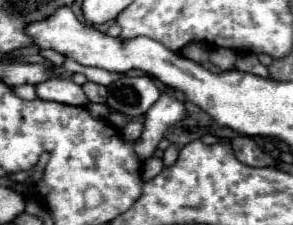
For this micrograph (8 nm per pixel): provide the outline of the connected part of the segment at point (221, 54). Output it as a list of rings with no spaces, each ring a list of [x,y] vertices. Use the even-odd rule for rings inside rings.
[[[213,49],[209,55],[209,61],[217,67],[221,67],[223,71],[233,69],[233,63],[237,59],[237,53],[233,49]]]

